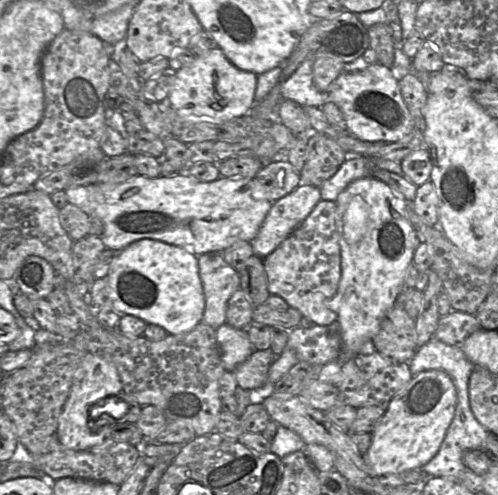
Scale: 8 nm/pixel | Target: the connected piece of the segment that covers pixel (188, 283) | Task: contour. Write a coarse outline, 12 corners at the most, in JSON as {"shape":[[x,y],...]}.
{"shape":[[154,239],[116,252],[107,298],[169,335],[202,321],[198,256]]}

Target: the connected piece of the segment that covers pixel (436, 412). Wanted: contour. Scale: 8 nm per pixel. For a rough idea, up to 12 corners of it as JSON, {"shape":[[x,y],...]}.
{"shape":[[442,370],[413,376],[372,432],[376,477],[421,470],[457,392]]}

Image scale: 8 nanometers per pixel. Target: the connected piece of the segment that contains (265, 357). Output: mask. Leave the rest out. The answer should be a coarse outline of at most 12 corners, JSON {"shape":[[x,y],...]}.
{"shape":[[254,350],[233,371],[238,387],[259,393],[269,388],[276,357]]}

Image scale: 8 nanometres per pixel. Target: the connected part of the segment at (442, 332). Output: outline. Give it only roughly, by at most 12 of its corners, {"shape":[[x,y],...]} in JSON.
{"shape":[[452,310],[440,316],[434,336],[462,348],[481,328],[476,315]]}

